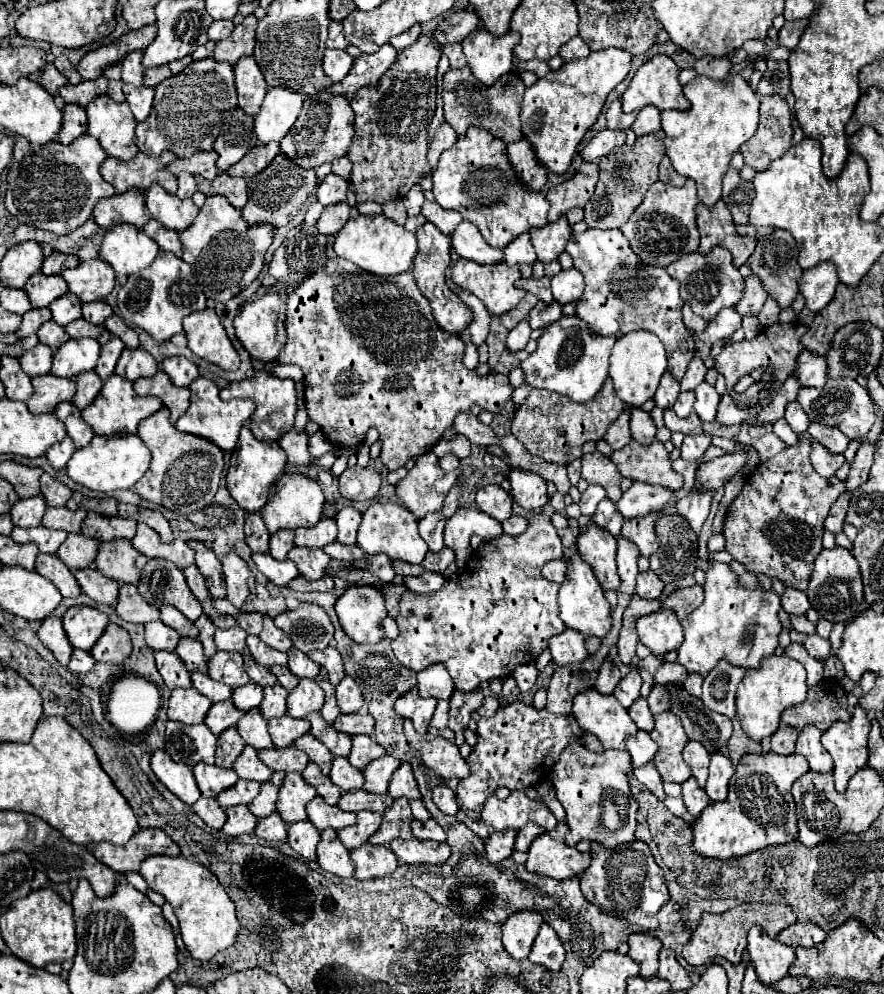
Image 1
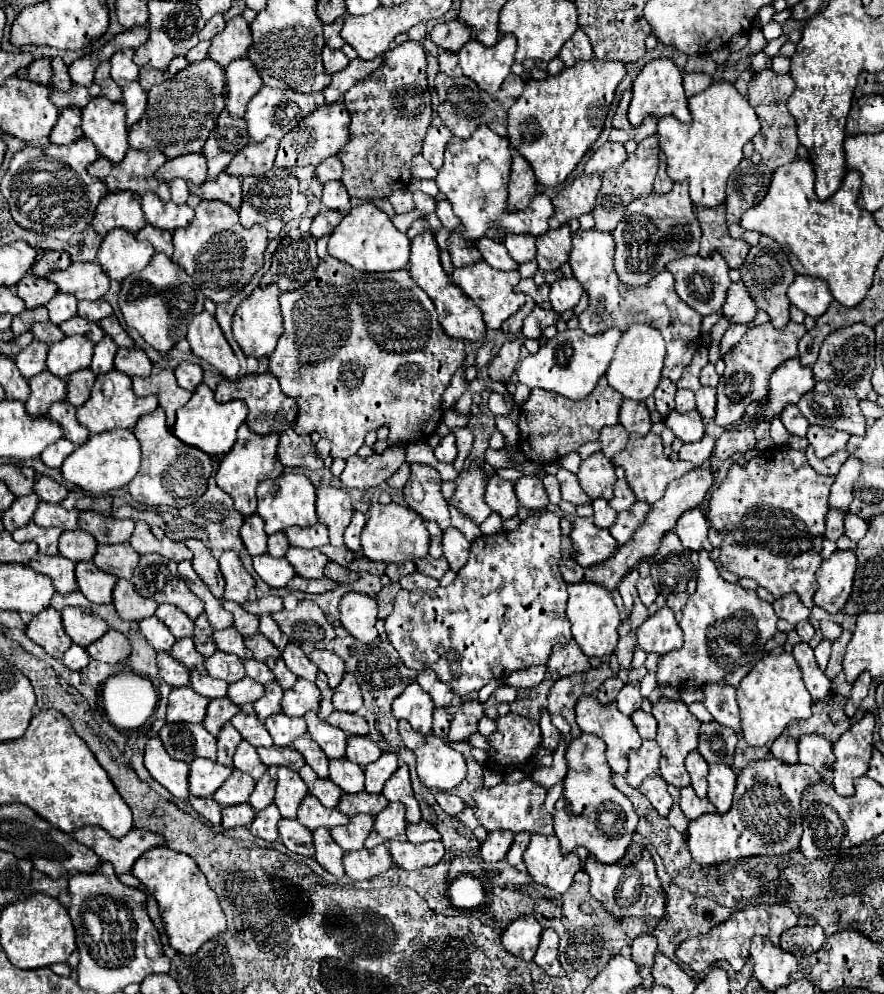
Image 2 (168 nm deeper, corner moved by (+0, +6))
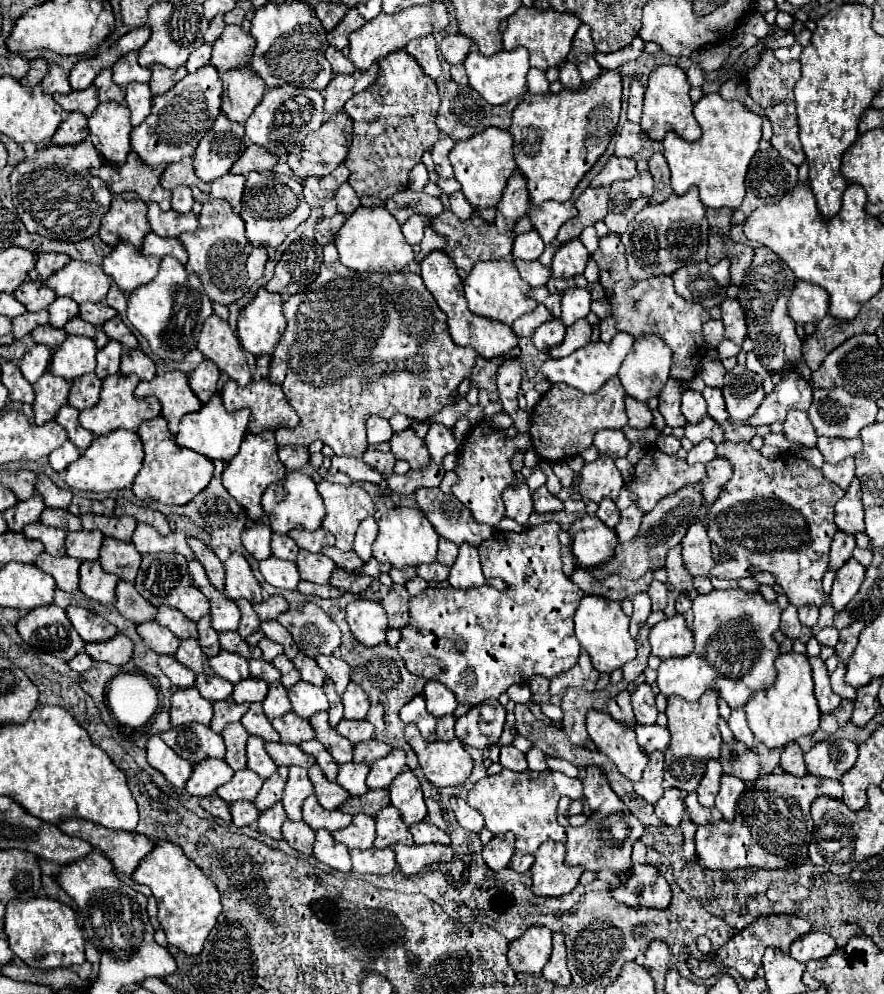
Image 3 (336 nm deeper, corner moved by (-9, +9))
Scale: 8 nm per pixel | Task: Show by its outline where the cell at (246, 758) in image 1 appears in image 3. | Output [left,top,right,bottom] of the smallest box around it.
[248,736,276,780]

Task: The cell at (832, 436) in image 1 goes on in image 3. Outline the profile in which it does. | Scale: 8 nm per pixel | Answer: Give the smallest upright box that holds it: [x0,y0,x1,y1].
[818,438,862,464]

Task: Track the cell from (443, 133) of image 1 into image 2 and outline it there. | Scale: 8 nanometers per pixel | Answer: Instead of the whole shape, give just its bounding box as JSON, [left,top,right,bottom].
[421,125,453,169]

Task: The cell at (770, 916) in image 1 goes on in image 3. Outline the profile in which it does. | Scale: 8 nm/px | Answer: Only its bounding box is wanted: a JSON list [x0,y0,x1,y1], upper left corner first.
[686,914,810,978]

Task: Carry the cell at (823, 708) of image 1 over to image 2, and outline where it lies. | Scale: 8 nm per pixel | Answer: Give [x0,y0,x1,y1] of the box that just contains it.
[789,693,849,743]

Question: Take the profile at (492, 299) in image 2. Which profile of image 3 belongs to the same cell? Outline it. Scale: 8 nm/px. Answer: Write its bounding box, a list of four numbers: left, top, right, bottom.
[464,260,536,326]

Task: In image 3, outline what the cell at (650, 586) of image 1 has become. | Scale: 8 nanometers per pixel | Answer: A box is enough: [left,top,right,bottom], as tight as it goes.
[648,580,666,610]

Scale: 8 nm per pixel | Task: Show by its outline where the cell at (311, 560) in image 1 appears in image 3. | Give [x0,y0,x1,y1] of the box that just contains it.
[296,550,336,584]

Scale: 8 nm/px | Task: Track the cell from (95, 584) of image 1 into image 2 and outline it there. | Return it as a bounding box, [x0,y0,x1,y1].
[75,561,117,603]

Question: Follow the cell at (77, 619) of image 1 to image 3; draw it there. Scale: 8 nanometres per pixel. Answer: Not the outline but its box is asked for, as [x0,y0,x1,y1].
[66,606,118,642]

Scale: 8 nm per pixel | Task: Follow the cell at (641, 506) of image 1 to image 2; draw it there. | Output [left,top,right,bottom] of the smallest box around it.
[609,479,637,513]

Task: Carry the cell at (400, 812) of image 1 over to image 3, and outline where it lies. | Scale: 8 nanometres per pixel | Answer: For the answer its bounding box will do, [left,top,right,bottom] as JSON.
[374,806,414,848]

